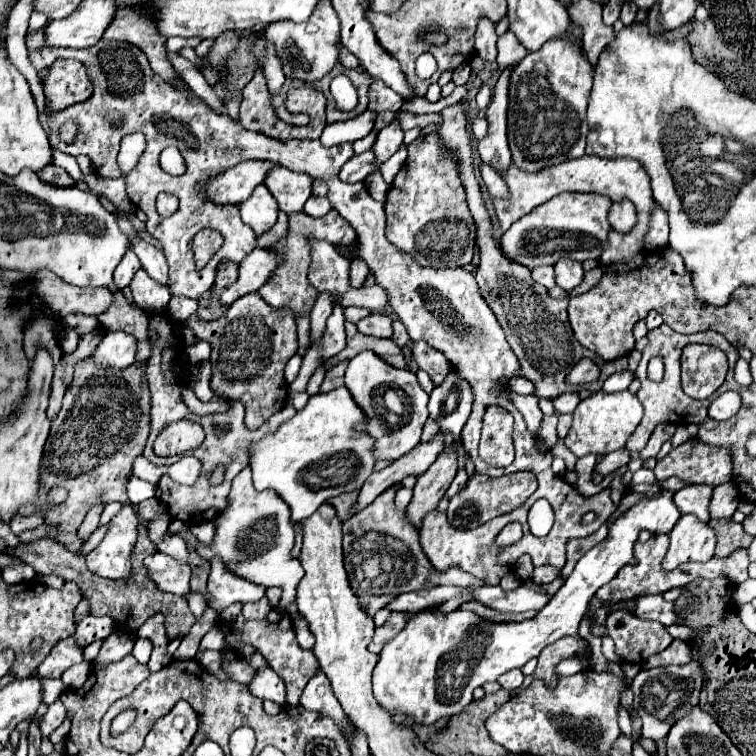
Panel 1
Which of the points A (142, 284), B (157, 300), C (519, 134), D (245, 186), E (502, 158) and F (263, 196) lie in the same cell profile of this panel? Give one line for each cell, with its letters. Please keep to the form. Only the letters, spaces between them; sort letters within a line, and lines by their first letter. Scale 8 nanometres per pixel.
A B
C
D
E
F

